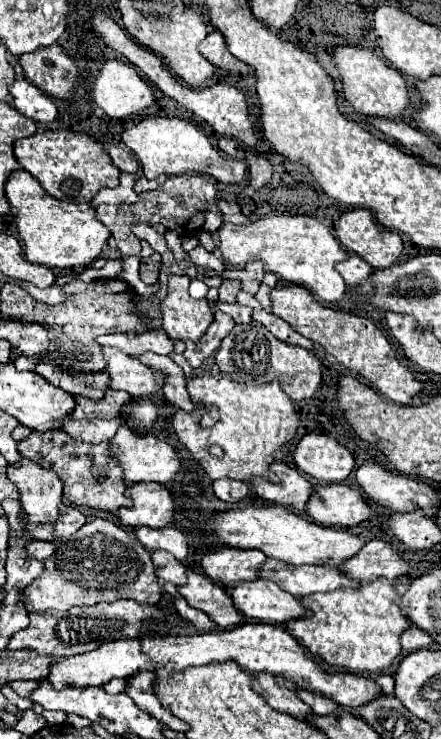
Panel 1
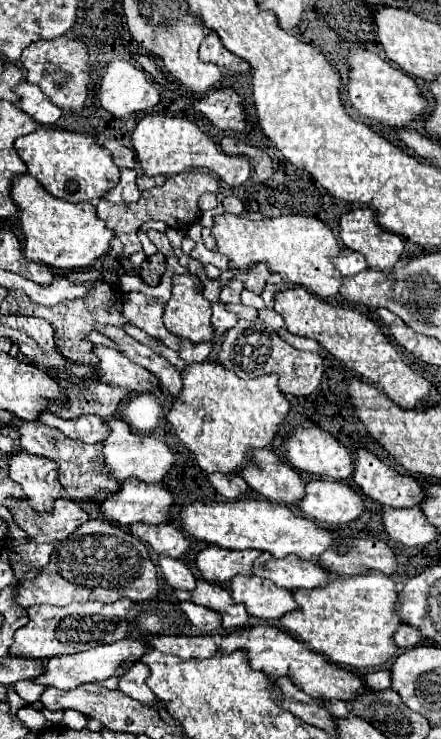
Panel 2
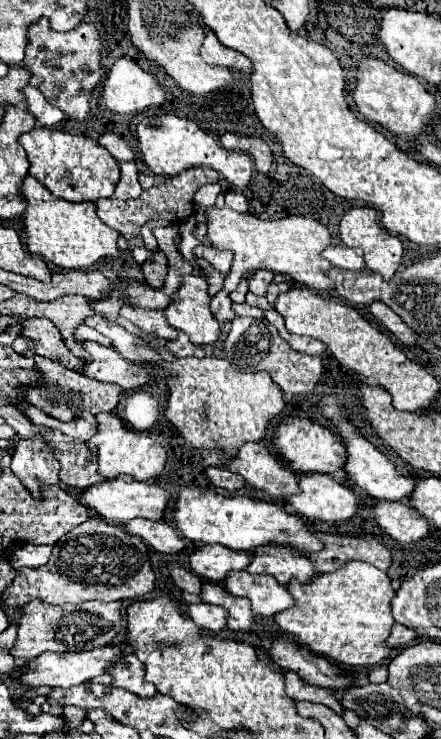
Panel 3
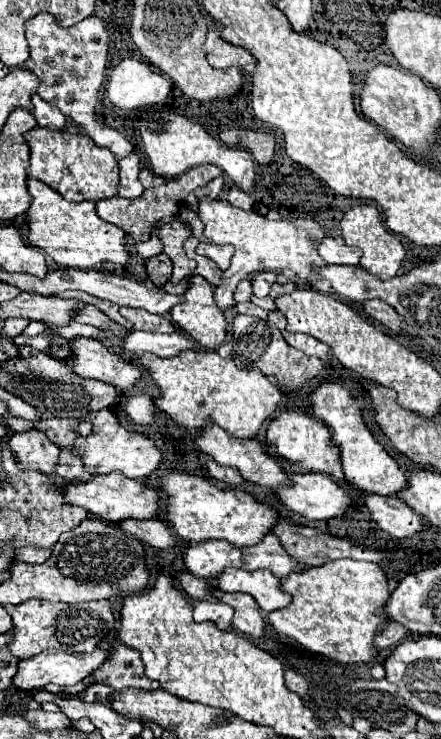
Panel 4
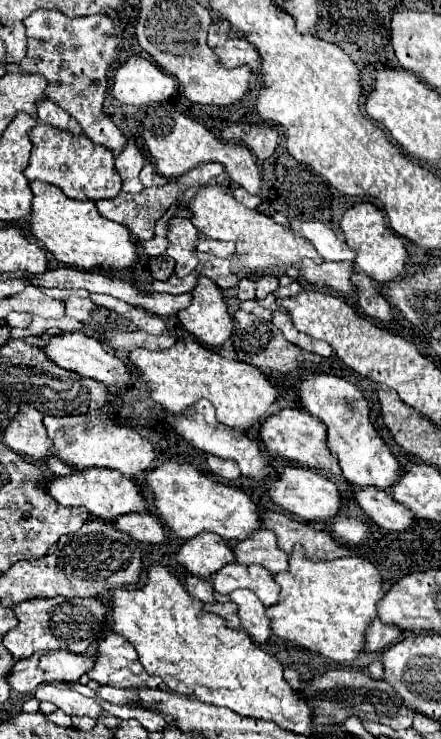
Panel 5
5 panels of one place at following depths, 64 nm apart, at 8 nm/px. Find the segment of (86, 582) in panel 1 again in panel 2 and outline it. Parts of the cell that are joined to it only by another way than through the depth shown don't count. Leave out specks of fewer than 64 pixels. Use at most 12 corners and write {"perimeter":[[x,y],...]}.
{"perimeter":[[88,520],[34,580],[36,604],[156,600],[158,572],[128,528]]}

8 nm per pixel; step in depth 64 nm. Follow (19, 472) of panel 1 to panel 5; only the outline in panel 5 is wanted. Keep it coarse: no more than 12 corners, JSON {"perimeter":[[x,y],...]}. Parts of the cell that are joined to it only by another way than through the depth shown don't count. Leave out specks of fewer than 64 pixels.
{"perimeter":[[28,404],[2,440],[16,454],[46,462],[52,440],[42,414]]}

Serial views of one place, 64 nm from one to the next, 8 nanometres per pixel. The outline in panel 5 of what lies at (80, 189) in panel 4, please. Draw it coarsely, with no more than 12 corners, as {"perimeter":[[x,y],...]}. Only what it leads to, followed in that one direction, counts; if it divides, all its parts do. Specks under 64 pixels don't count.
{"perimeter":[[48,124],[30,132],[28,180],[72,200],[114,198],[108,148]]}

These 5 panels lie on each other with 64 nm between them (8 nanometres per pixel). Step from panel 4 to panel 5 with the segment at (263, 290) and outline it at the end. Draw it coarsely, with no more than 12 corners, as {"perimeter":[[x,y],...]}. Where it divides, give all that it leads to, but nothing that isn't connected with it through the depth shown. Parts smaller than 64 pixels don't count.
{"perimeter":[[276,274],[256,278],[256,298],[266,298],[278,288]]}

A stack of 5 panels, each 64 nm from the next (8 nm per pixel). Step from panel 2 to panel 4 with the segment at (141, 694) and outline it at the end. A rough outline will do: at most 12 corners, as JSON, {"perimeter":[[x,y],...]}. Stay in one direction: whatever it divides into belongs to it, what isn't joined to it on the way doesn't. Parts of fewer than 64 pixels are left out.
{"perimeter":[[114,640],[94,678],[116,690],[156,690],[136,650]]}

